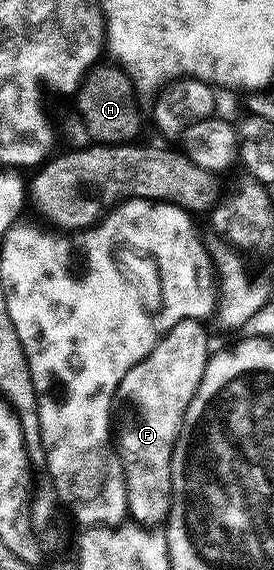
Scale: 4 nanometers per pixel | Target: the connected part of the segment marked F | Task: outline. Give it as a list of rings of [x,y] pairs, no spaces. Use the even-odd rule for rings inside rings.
[[[187,319],[174,325],[146,358],[128,370],[116,390],[114,415],[118,422],[114,427],[114,443],[126,464],[124,483],[128,486],[128,514],[148,527],[167,524],[168,511],[172,508],[172,454],[178,446],[184,414],[210,358],[208,331],[204,327],[207,326],[198,319]]]

